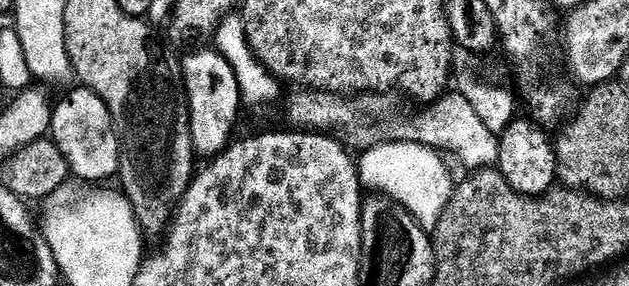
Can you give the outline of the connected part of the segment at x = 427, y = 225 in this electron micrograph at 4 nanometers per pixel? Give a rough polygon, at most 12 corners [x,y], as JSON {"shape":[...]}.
{"shape":[[385,143],[358,158],[364,186],[394,197],[423,231],[445,213],[434,148]]}

